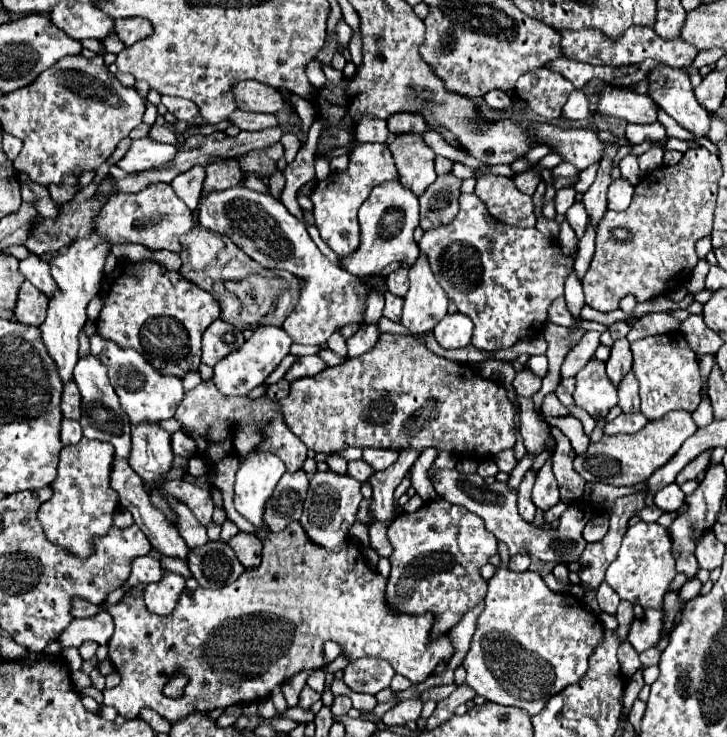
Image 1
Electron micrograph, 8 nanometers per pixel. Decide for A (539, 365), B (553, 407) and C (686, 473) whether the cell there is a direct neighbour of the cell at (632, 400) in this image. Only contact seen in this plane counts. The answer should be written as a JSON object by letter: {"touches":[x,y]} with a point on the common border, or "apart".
{"A":"apart","B":"apart","C":"apart"}

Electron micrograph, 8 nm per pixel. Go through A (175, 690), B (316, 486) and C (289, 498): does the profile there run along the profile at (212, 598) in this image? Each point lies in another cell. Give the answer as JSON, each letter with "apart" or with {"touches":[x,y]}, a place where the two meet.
{"A":{"touches":[168,681]},"B":{"touches":[317,544]},"C":{"touches":[284,527]}}

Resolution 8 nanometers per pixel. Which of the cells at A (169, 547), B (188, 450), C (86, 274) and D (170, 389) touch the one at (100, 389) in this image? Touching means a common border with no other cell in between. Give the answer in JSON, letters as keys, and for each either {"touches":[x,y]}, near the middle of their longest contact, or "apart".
{"A":{"touches":[120,457]},"B":"apart","C":{"touches":[73,368]},"D":{"touches":[112,385]}}

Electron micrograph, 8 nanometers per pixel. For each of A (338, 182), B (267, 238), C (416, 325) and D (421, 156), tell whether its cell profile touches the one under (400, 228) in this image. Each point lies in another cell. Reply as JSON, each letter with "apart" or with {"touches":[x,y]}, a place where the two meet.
{"A":{"touches":[358,219]},"B":{"touches":[355,274]},"C":{"touches":[416,259]},"D":{"touches":[407,187]}}

